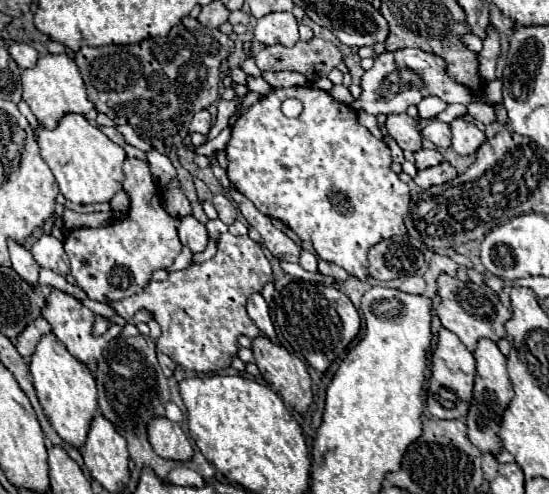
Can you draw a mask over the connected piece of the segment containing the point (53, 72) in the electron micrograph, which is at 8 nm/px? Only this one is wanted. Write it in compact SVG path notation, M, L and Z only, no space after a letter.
M47 54L37 60L37 64L31 70L21 72L21 84L23 84L23 100L29 104L31 112L43 126L53 130L59 122L59 118L67 112L87 114L95 108L93 102L87 98L85 82L75 66L75 60L69 54Z

